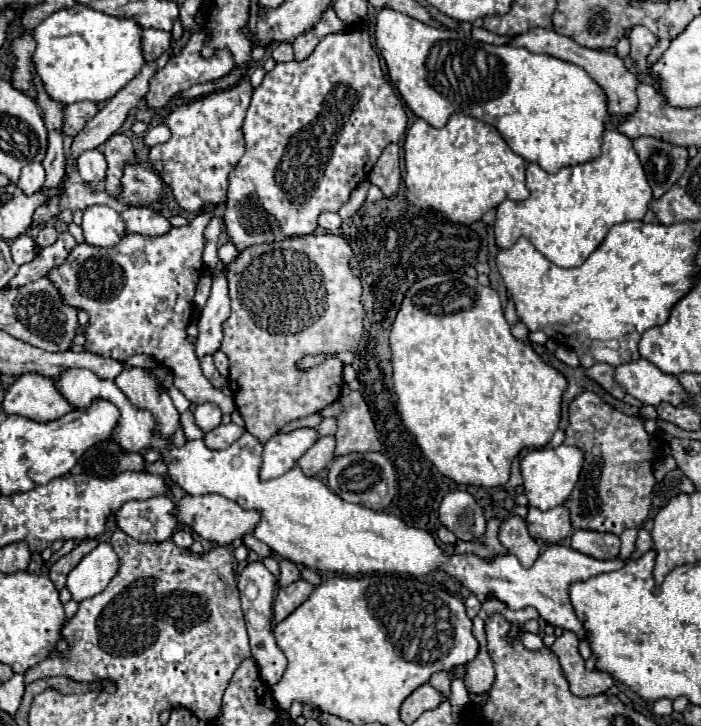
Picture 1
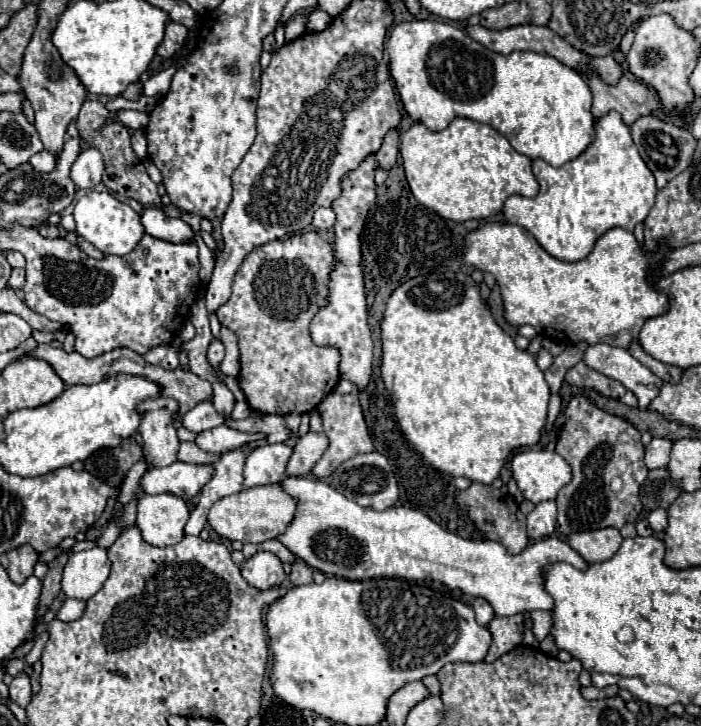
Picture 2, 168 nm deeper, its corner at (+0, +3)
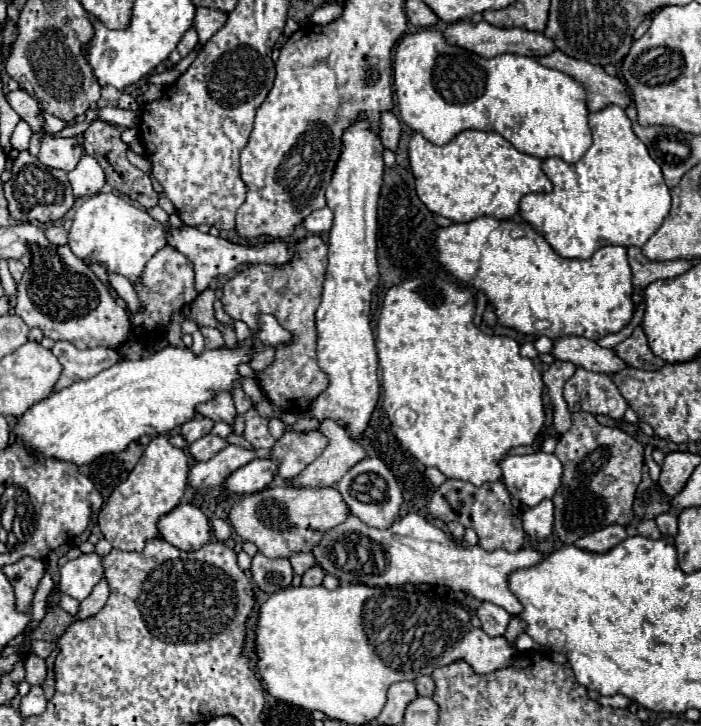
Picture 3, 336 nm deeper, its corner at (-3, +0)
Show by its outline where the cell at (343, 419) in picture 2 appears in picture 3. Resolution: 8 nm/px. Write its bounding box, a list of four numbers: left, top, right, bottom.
[290,420,366,486]

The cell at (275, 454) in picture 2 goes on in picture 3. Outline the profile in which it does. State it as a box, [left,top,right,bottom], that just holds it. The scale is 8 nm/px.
[226,458,280,494]

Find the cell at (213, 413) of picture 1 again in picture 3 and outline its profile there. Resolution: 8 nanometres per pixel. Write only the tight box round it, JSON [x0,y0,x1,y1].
[180,418,214,442]

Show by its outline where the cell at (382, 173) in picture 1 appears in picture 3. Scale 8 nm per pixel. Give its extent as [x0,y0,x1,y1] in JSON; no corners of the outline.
[380,112,400,152]

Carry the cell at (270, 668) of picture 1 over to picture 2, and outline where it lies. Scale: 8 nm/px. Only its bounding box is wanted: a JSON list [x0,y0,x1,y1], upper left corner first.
[241,551,287,589]

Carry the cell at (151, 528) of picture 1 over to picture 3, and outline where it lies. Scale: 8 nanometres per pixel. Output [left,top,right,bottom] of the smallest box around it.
[158,504,210,550]

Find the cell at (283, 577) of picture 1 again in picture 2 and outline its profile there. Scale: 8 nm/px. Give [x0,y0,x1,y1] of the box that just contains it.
[289,559,313,585]

